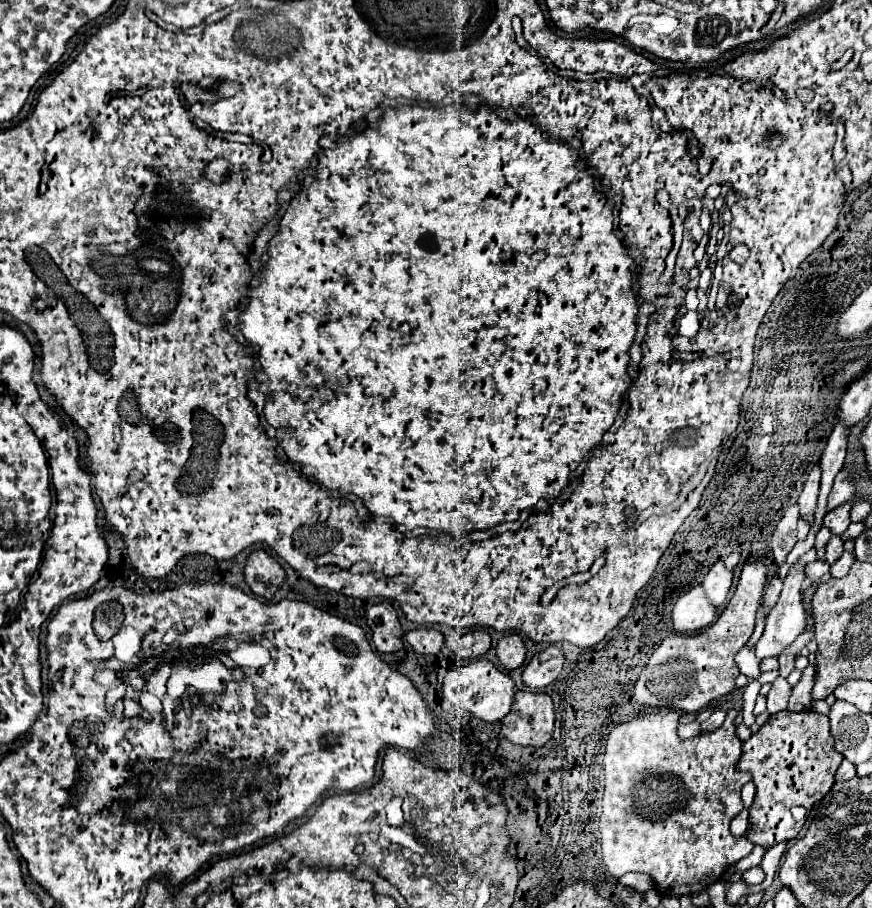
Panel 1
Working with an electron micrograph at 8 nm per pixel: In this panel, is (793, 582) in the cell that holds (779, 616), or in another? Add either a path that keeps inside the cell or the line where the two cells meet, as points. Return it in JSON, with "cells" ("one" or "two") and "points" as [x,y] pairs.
{"cells":"one","points":[[788,600]]}

